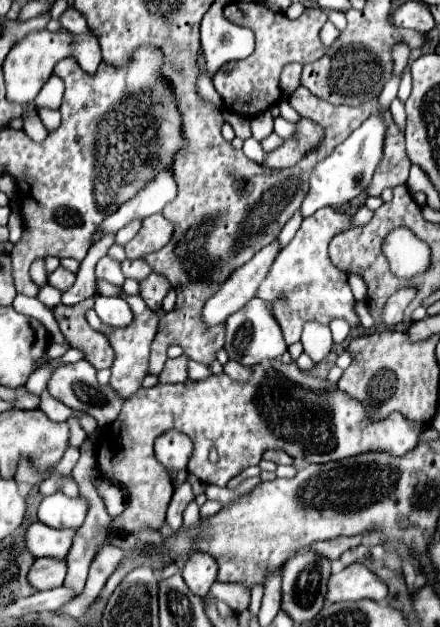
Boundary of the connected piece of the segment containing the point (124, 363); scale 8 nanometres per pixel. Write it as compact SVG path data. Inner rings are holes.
M121 293L121 297L131 305L133 315L135 315L135 321L133 321L129 327L125 327L125 329L109 329L105 323L101 323L101 319L96 316L95 312L88 311L85 317L93 329L97 329L97 331L101 331L103 335L109 337L111 347L115 349L115 361L113 361L113 365L111 365L113 375L111 375L109 385L111 385L119 395L131 397L131 395L135 395L135 391L139 391L143 379L147 377L149 351L151 351L151 343L153 343L153 337L155 337L157 327L159 327L159 315L157 315L155 311L151 311L151 309L143 303L143 299L141 299L139 295L129 297L129 295Z

